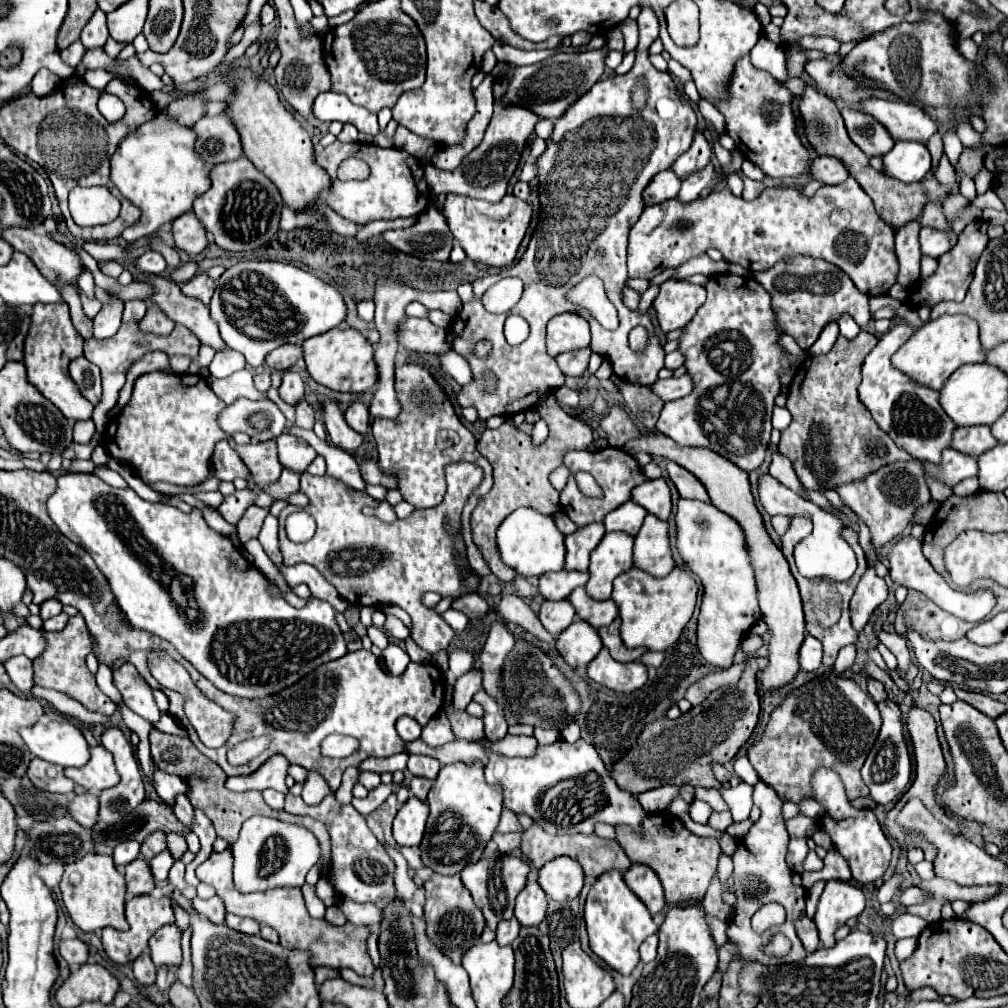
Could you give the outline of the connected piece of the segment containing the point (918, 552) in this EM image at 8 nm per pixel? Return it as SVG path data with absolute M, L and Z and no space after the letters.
M902 536L898 538L890 550L888 550L888 562L890 562L890 578L894 584L898 586L906 586L906 588L912 588L912 590L918 590L922 594L926 594L932 602L936 602L942 610L950 612L952 616L964 620L964 622L980 622L986 618L986 614L994 608L996 604L996 598L992 592L988 590L978 590L978 592L960 592L960 590L954 590L946 584L946 580L936 574L936 570L930 566L930 562L924 558L922 554L922 542L916 540L914 536Z

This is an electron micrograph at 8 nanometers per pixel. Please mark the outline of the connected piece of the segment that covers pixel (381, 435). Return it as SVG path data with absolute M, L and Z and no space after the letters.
M404 364L396 368L396 394L402 404L402 414L394 420L380 420L376 418L372 422L372 434L376 440L378 450L378 466L384 474L392 474L398 478L398 490L404 496L408 504L412 504L416 510L434 508L442 502L446 492L446 480L444 480L444 466L448 462L474 462L484 470L482 486L470 496L468 504L462 512L462 534L468 548L468 564L478 576L490 576L490 568L486 566L486 560L482 558L482 552L472 540L470 530L470 514L478 506L478 500L484 498L492 490L492 466L490 462L476 452L476 438L474 434L460 422L456 416L450 400L442 392L442 388L434 382L434 378L416 364Z

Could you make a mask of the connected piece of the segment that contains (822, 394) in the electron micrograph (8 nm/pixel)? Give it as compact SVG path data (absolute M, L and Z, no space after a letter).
M860 330L860 334L852 340L838 336L836 344L832 350L824 356L808 356L802 366L798 366L794 374L794 382L788 386L788 402L786 408L792 414L792 424L782 432L778 450L780 454L788 456L798 480L808 488L808 490L834 490L842 484L848 482L858 482L864 480L868 474L880 470L882 466L898 460L914 460L904 448L900 448L886 432L874 422L870 410L860 402L858 398L858 386L860 386L860 370L864 364L866 354L878 344L878 336L870 334L868 330Z

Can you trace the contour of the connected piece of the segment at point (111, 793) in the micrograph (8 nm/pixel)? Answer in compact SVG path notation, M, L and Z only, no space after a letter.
M108 726L102 732L102 746L114 756L114 764L116 770L120 774L120 782L114 788L106 788L100 794L100 810L98 810L98 820L104 824L116 824L122 820L122 816L126 816L128 812L132 812L138 804L142 804L146 800L146 784L144 784L144 776L140 772L140 766L134 758L134 750L130 746L130 742L126 740L124 732L116 726Z

